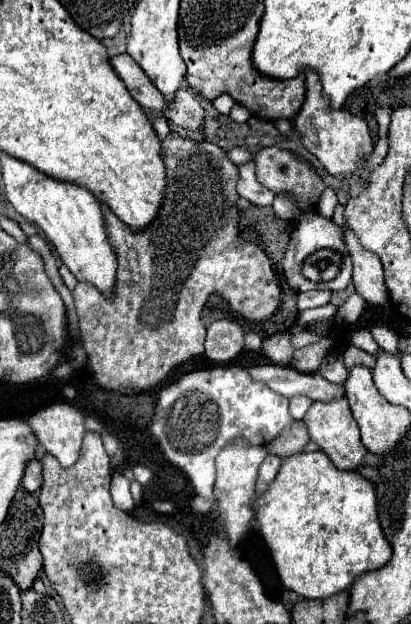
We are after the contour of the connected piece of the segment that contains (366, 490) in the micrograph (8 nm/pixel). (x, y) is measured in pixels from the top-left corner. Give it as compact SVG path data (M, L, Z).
M323 451L299 453L285 459L265 499L255 499L255 519L271 551L281 583L305 599L327 599L341 593L351 587L359 575L381 569L393 555L391 543L381 529L373 483L359 473L335 469Z

